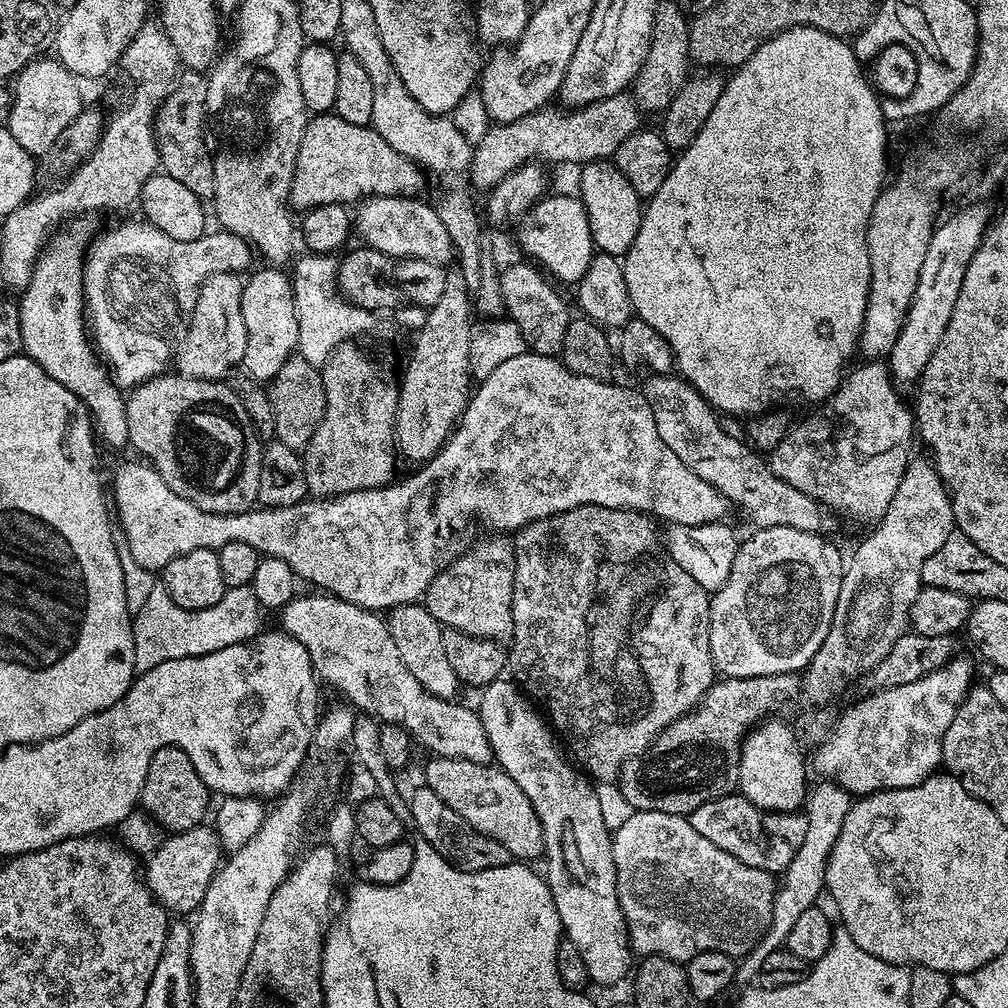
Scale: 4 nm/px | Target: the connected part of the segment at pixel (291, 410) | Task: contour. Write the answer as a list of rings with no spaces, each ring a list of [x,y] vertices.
[[[293,354],[288,357],[282,370],[278,370],[267,389],[276,427],[275,439],[291,448],[303,450],[310,438],[314,438],[314,430],[318,430],[318,422],[322,422],[322,414],[326,410],[323,371],[317,365],[306,362],[304,356]]]

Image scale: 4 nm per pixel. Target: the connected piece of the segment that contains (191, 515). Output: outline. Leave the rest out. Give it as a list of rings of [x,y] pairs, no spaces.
[[[139,462],[140,464],[124,464],[116,472],[116,477],[112,480],[112,488],[110,484],[110,496],[114,501],[114,512],[120,515],[120,524],[124,527],[124,540],[128,543],[128,552],[132,555],[132,560],[140,568],[145,568],[148,572],[159,573],[171,562],[176,556],[182,554],[190,554],[190,550],[198,550],[199,548],[211,548],[218,550],[222,546],[226,546],[226,542],[246,542],[246,546],[254,546],[256,551],[263,554],[265,557],[273,556],[276,559],[281,559],[290,566],[296,578],[301,581],[309,580],[312,584],[317,584],[317,589],[323,590],[325,593],[331,594],[350,602],[359,608],[370,608],[373,610],[391,610],[398,604],[410,604],[419,601],[424,593],[428,591],[430,582],[434,577],[441,572],[446,564],[446,556],[443,551],[439,552],[437,556],[422,556],[420,548],[412,548],[412,504],[414,508],[418,506],[418,498],[422,494],[422,470],[412,474],[409,480],[397,479],[391,484],[385,484],[383,488],[367,488],[361,492],[347,492],[341,496],[329,496],[327,498],[305,498],[301,504],[294,506],[286,506],[285,508],[265,508],[263,506],[257,507],[250,512],[239,512],[238,514],[214,514],[202,510],[198,506],[194,506],[194,502],[190,502],[186,498],[182,498],[178,494],[174,494],[174,490],[170,490],[170,486],[166,486],[166,482],[162,482],[162,478],[157,474],[156,469],[147,462]]]

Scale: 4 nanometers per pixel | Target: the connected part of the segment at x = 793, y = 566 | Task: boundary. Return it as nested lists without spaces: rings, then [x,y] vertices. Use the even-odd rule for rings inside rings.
[[[770,526],[769,528],[756,528],[753,536],[740,540],[740,549],[736,551],[734,566],[730,568],[730,578],[726,578],[724,585],[716,592],[711,593],[710,599],[710,654],[716,663],[717,673],[721,677],[741,680],[755,676],[773,676],[783,672],[799,673],[807,669],[808,664],[818,654],[818,646],[822,646],[822,638],[830,630],[830,622],[834,618],[834,606],[838,602],[838,590],[842,590],[844,577],[845,557],[840,557],[840,552],[828,541],[827,535],[818,532],[803,532],[794,530],[790,526]]]

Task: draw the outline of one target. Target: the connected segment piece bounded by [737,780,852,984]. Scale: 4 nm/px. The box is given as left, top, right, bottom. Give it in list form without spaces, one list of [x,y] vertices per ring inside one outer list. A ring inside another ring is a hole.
[[[826,780],[822,783],[824,784],[811,791],[807,799],[806,835],[802,840],[802,845],[798,848],[798,853],[788,865],[785,865],[775,894],[771,922],[762,939],[751,948],[747,955],[741,957],[737,965],[737,981],[739,983],[748,984],[759,977],[764,959],[787,943],[790,929],[794,926],[796,919],[799,919],[799,915],[803,911],[813,907],[819,901],[817,898],[825,889],[825,866],[828,864],[830,850],[837,841],[838,834],[841,833],[846,814],[851,808],[852,796],[833,781]]]

